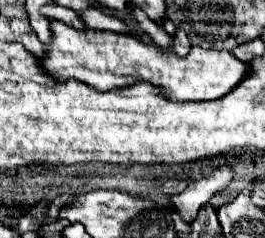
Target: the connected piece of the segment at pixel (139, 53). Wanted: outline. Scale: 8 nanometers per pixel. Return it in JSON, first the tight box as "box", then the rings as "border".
{"box":[41,21,247,101],"border":[[[51,21],[51,29],[53,41],[45,45],[47,57],[41,61],[43,69],[59,81],[77,79],[99,91],[123,89],[137,81],[149,81],[167,89],[165,97],[171,101],[207,101],[227,95],[247,73],[247,63],[241,63],[229,51],[191,47],[187,57],[179,57],[159,45],[147,45],[135,37],[113,31],[79,31],[61,21]]]}

